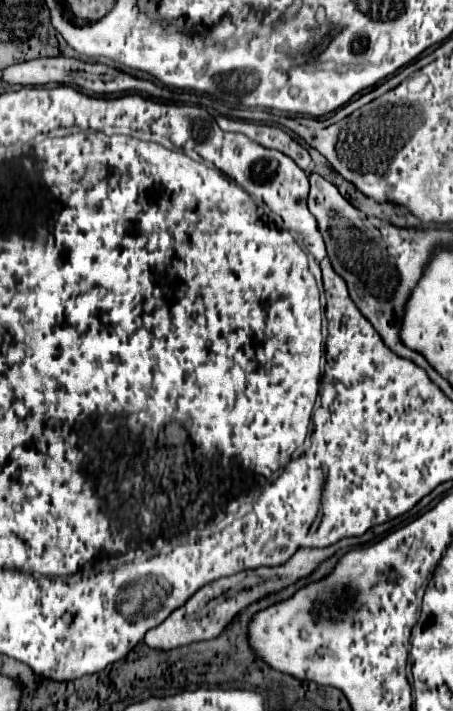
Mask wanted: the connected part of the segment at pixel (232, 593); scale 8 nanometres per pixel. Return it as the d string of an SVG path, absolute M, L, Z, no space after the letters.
M246 570L240 574L248 574L248 576L220 578L212 584L204 586L184 606L176 608L160 626L148 630L148 634L144 636L144 642L152 648L158 648L158 650L170 650L176 646L186 646L192 642L216 638L216 634L220 634L220 630L224 630L224 626L228 626L228 622L240 610L244 610L248 604L258 600L258 586L256 586L260 580L258 572L260 570Z

